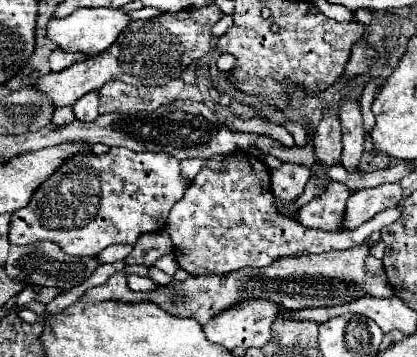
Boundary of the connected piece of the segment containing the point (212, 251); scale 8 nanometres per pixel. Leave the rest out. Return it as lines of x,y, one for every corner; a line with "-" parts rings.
233,151
221,155
221,161
223,169
219,171
201,167
197,177
185,191
185,197
175,203
165,225
165,231
173,241
175,259
179,267
183,267
189,275
225,275
247,265
265,267
273,263
273,259
301,251
325,253
331,249
349,249
353,245
361,245
365,237
401,217
401,211
393,207
377,213
373,219
351,231
329,233
307,229
277,211
269,183
269,169
261,159
243,151

